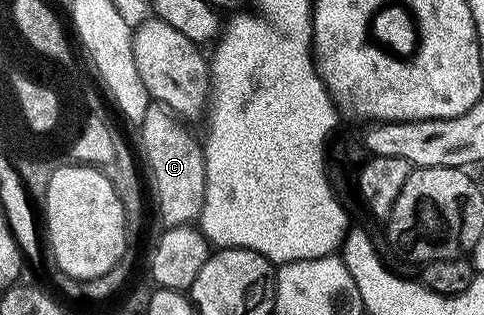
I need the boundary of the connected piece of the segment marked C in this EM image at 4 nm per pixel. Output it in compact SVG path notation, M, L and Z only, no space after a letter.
M158 102L148 103L145 118L138 121L137 124L137 128L139 128L139 148L143 151L141 164L145 169L145 184L149 189L149 200L150 203L151 200L155 203L155 212L159 215L160 222L167 228L182 228L198 221L205 202L207 171L203 161L203 144L200 141L195 141L194 134L186 127L190 128L174 112Z

